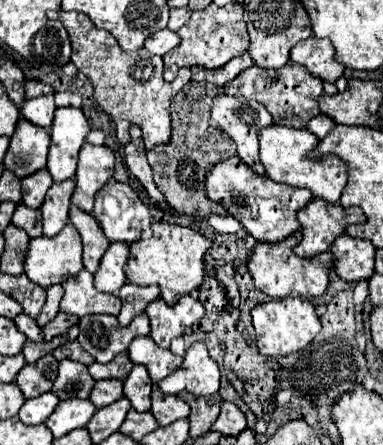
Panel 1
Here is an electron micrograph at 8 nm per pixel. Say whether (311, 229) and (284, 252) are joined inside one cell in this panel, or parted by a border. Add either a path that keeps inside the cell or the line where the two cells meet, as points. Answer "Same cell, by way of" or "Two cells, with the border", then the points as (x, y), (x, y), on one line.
Two cells, with the border (301, 231), (303, 236), (302, 242), (294, 248), (294, 252), (298, 256), (314, 258), (314, 256), (330, 251)

